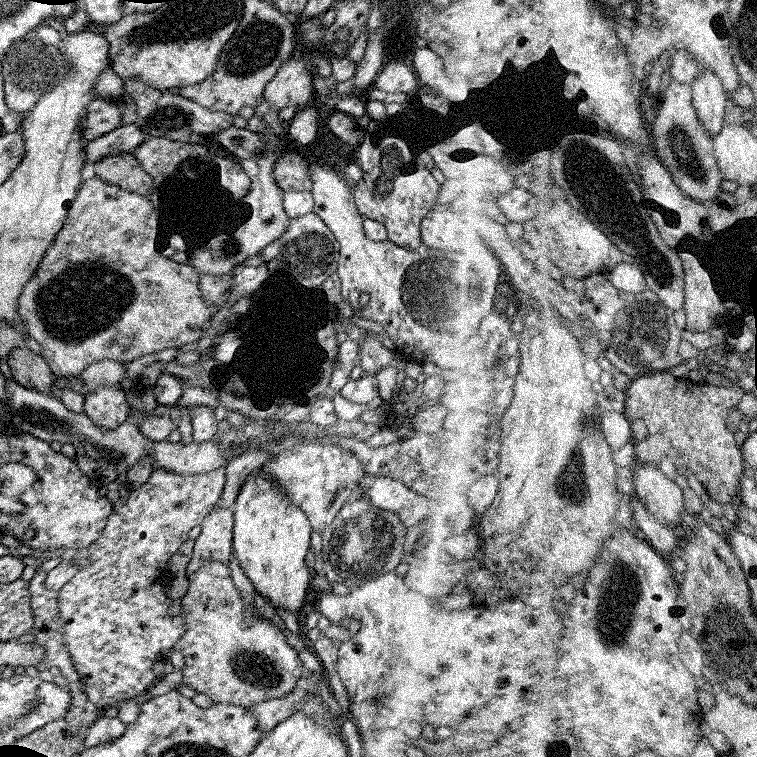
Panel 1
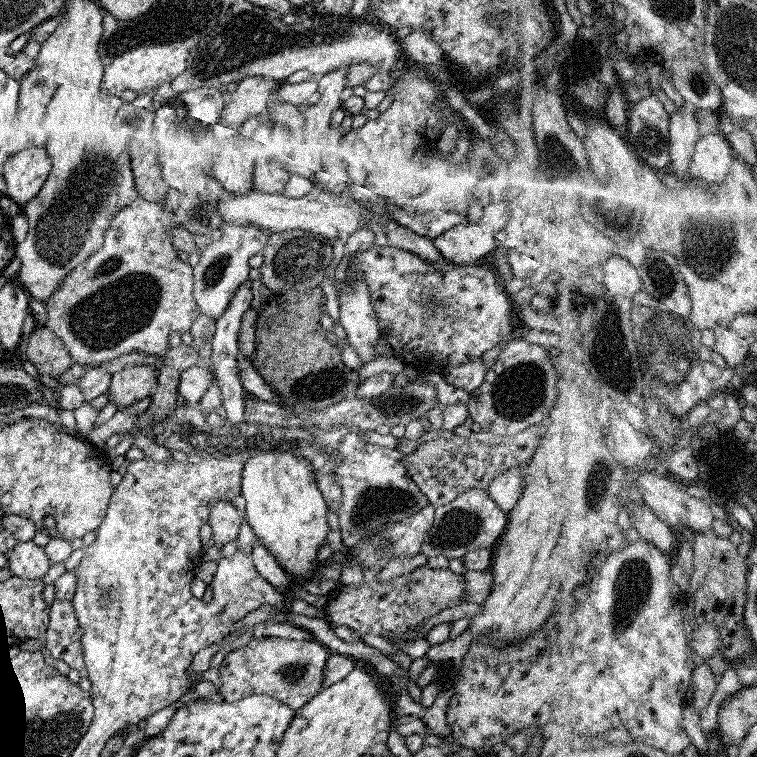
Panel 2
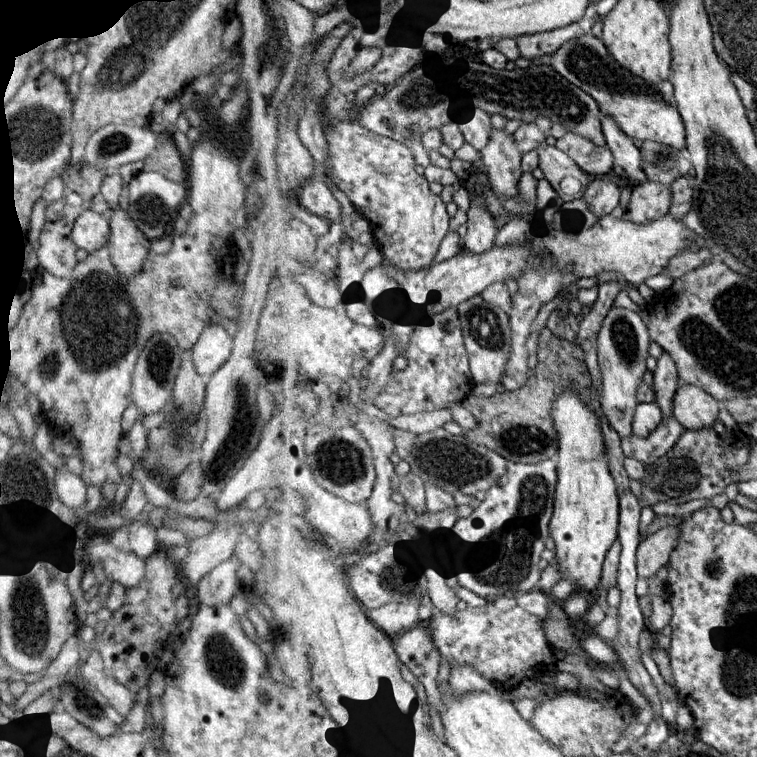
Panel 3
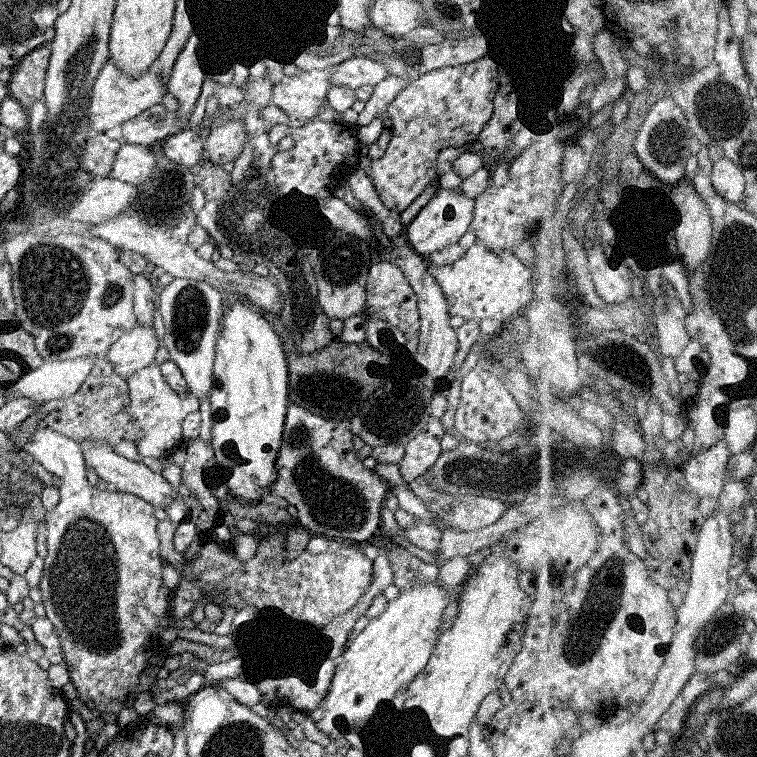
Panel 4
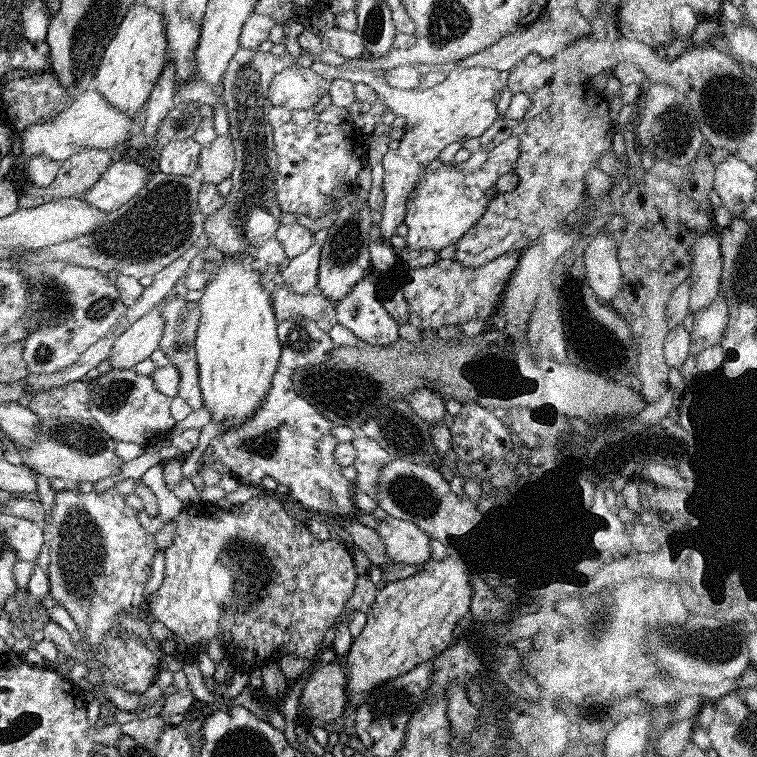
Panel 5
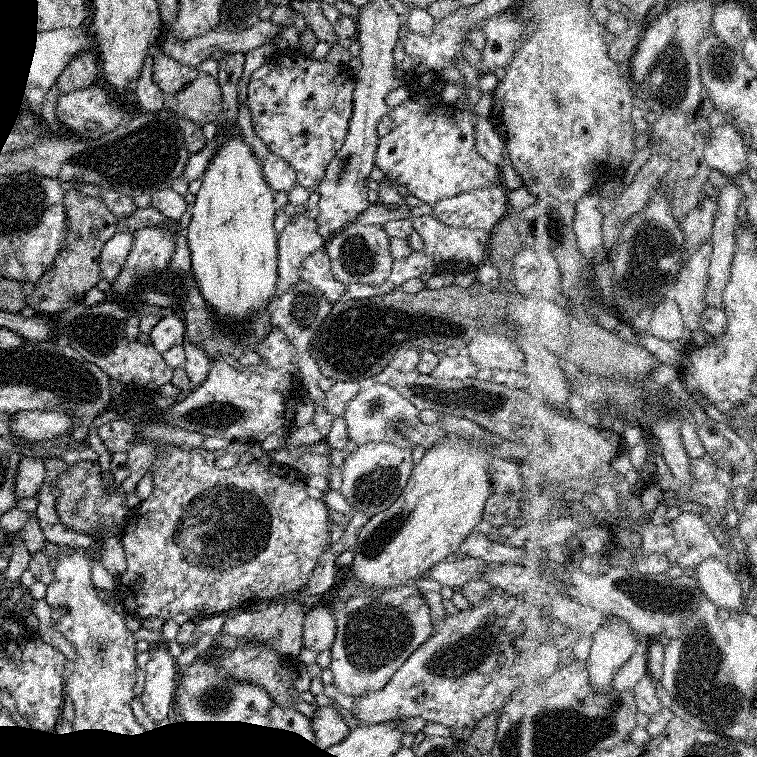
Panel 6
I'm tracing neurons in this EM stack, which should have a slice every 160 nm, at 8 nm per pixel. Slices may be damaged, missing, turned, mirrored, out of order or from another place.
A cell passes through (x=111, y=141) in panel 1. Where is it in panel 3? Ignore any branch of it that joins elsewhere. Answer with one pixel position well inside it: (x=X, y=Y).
(x=626, y=163)

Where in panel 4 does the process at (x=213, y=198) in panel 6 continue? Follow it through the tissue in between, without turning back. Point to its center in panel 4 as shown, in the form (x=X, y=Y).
(x=250, y=385)

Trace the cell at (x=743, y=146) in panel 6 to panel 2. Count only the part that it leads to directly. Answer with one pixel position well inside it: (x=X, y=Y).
(x=716, y=157)

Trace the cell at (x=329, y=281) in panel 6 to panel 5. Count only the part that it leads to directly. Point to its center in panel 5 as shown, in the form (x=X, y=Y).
(x=288, y=305)

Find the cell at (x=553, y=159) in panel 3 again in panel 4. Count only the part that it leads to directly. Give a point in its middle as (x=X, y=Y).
(x=226, y=143)

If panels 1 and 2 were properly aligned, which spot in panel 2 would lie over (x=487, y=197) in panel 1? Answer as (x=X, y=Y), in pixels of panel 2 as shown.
(x=487, y=210)

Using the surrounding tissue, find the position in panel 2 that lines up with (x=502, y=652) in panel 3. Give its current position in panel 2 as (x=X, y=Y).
(x=365, y=605)

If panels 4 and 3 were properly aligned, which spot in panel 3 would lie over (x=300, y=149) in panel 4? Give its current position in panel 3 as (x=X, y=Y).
(x=508, y=194)

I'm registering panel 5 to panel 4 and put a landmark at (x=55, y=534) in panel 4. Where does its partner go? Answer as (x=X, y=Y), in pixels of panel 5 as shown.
(x=52, y=522)

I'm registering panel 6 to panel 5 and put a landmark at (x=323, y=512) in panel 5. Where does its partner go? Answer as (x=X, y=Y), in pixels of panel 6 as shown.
(x=316, y=465)

